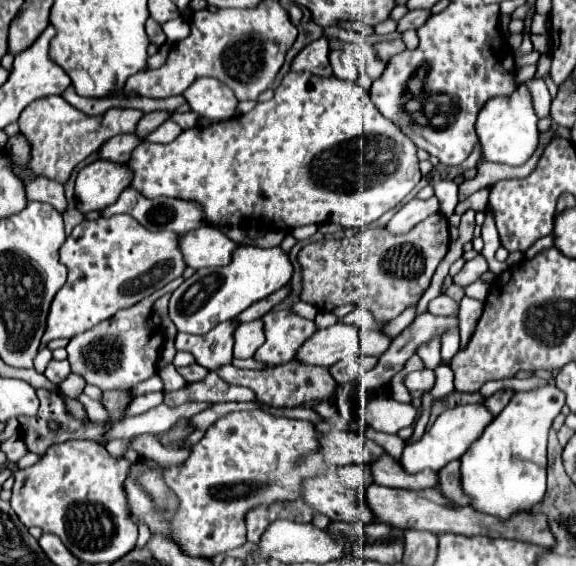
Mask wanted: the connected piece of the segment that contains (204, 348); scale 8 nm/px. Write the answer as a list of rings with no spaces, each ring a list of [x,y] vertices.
[[[225,322],[213,328],[213,332],[207,332],[203,336],[193,336],[193,334],[177,334],[175,336],[175,350],[185,350],[191,352],[197,360],[207,370],[217,370],[219,364],[231,364],[233,354],[233,332],[237,324]]]

